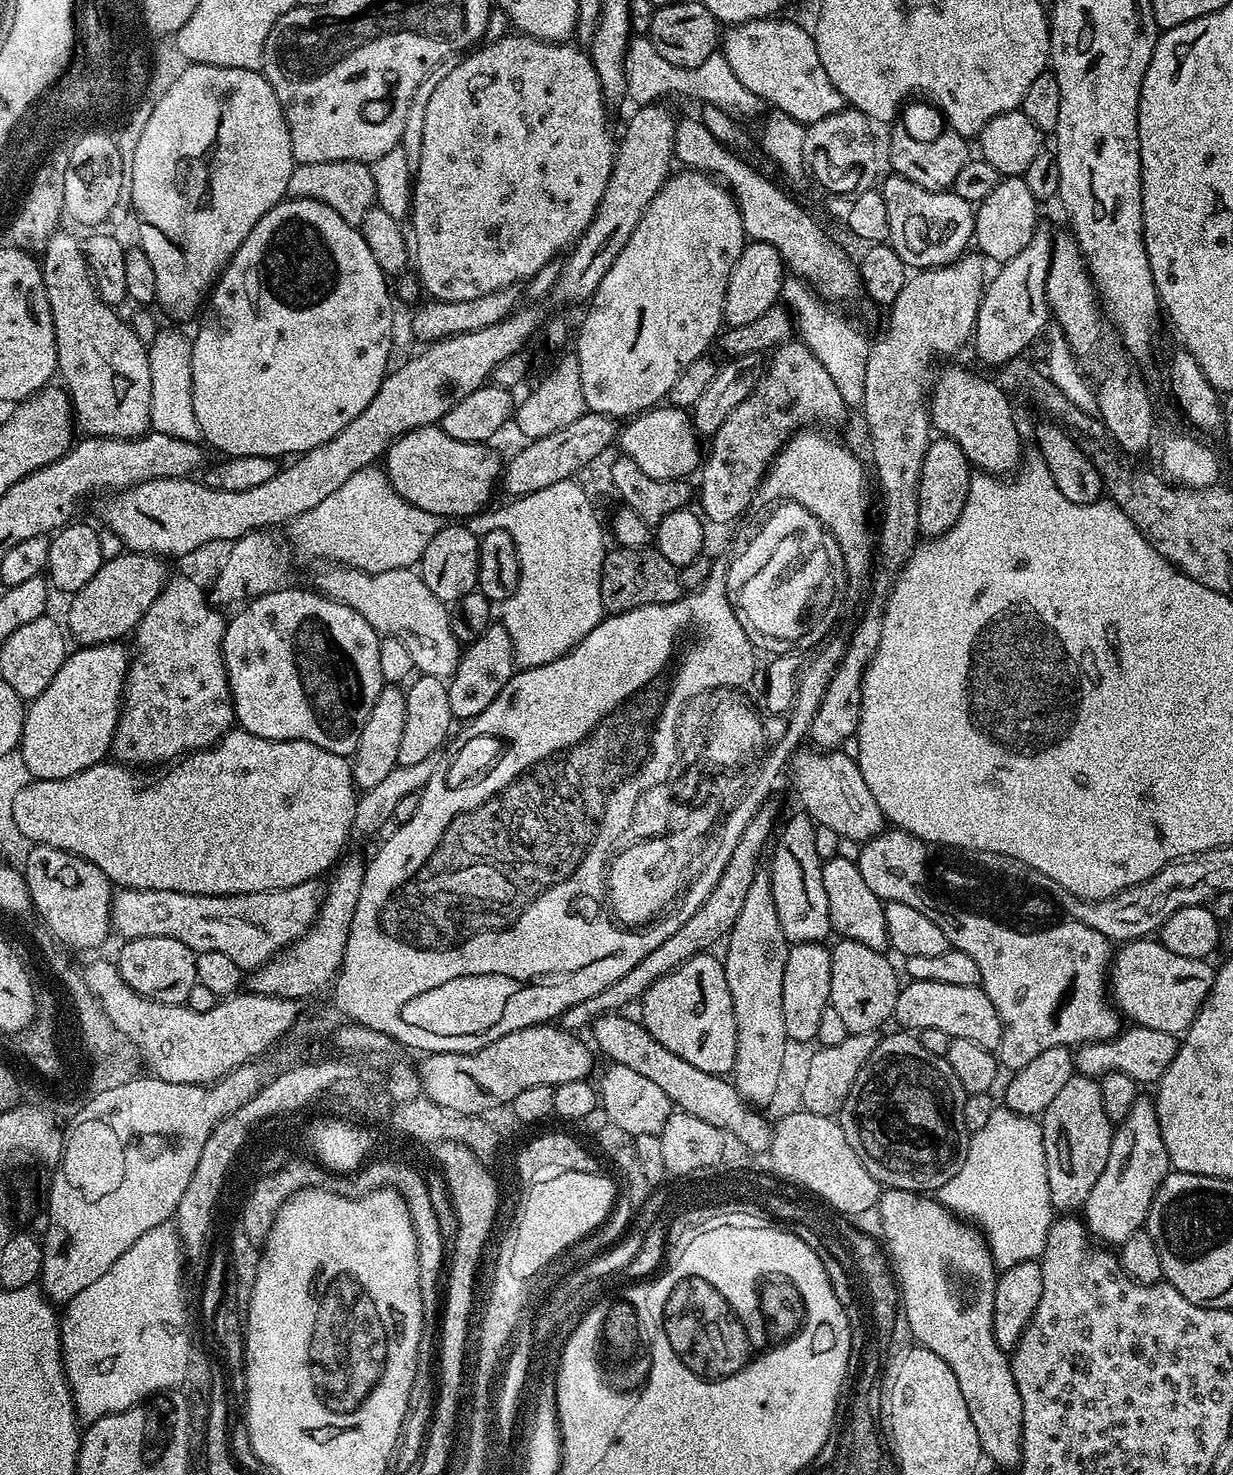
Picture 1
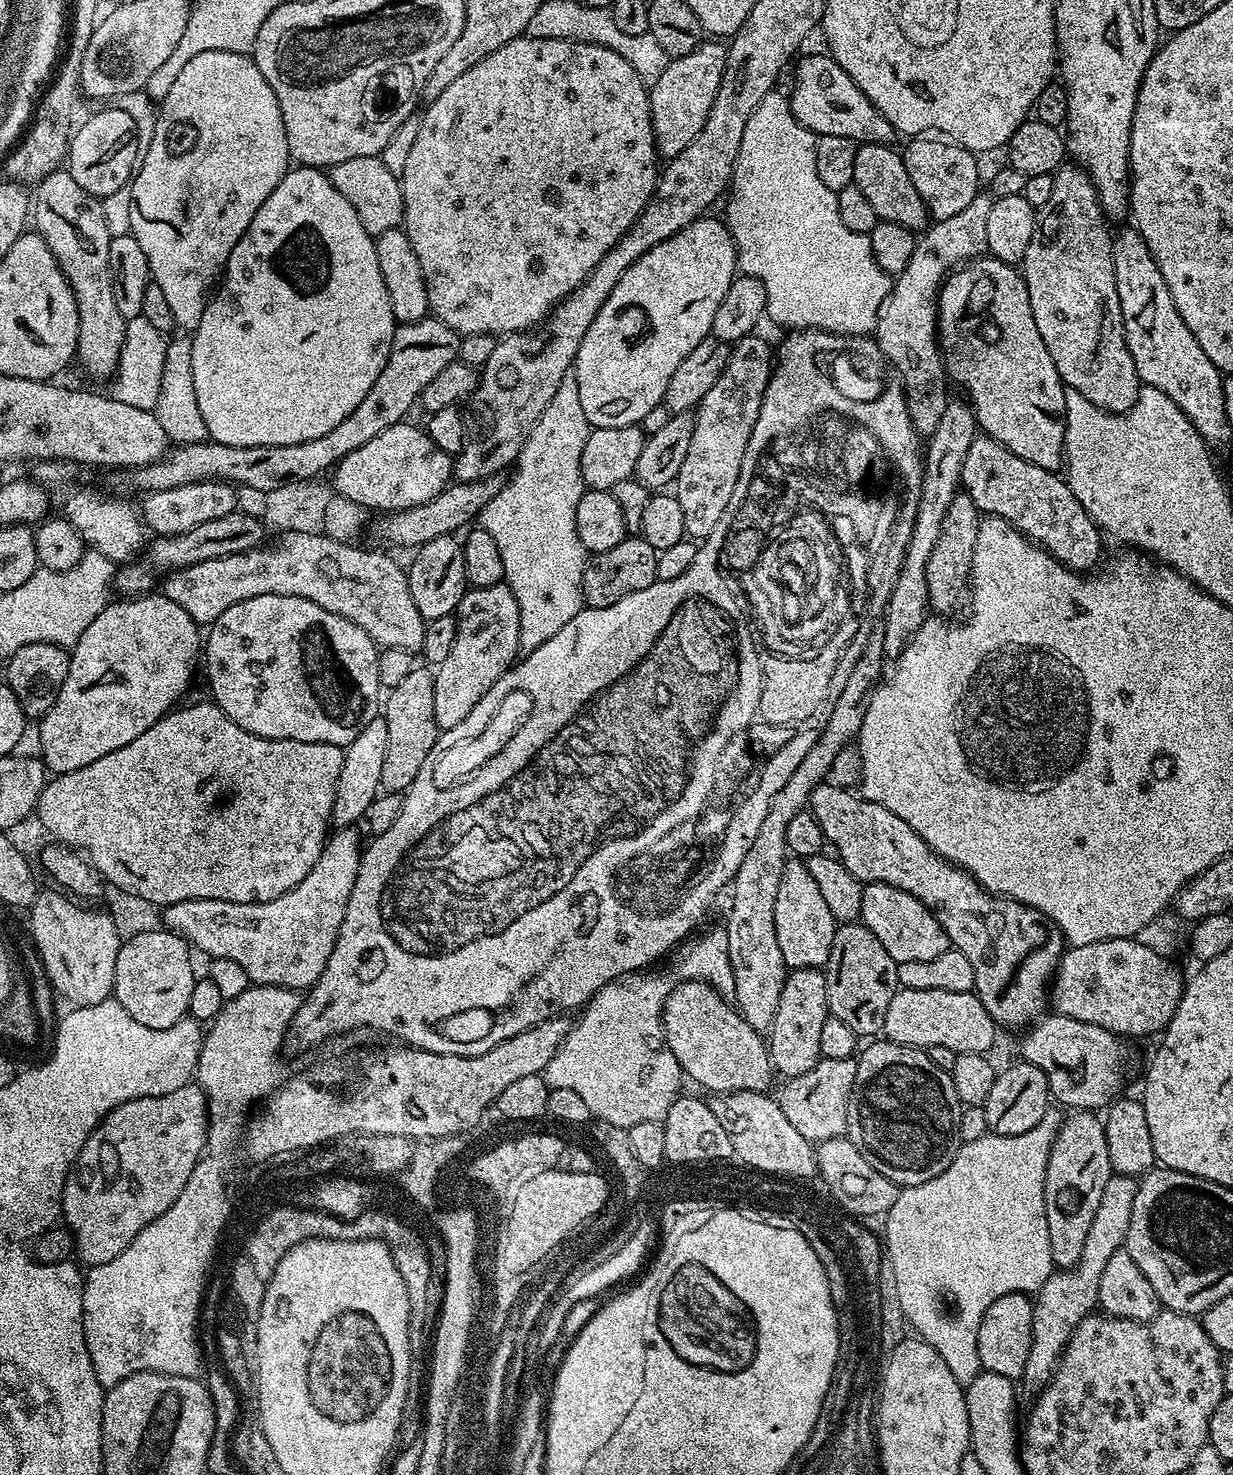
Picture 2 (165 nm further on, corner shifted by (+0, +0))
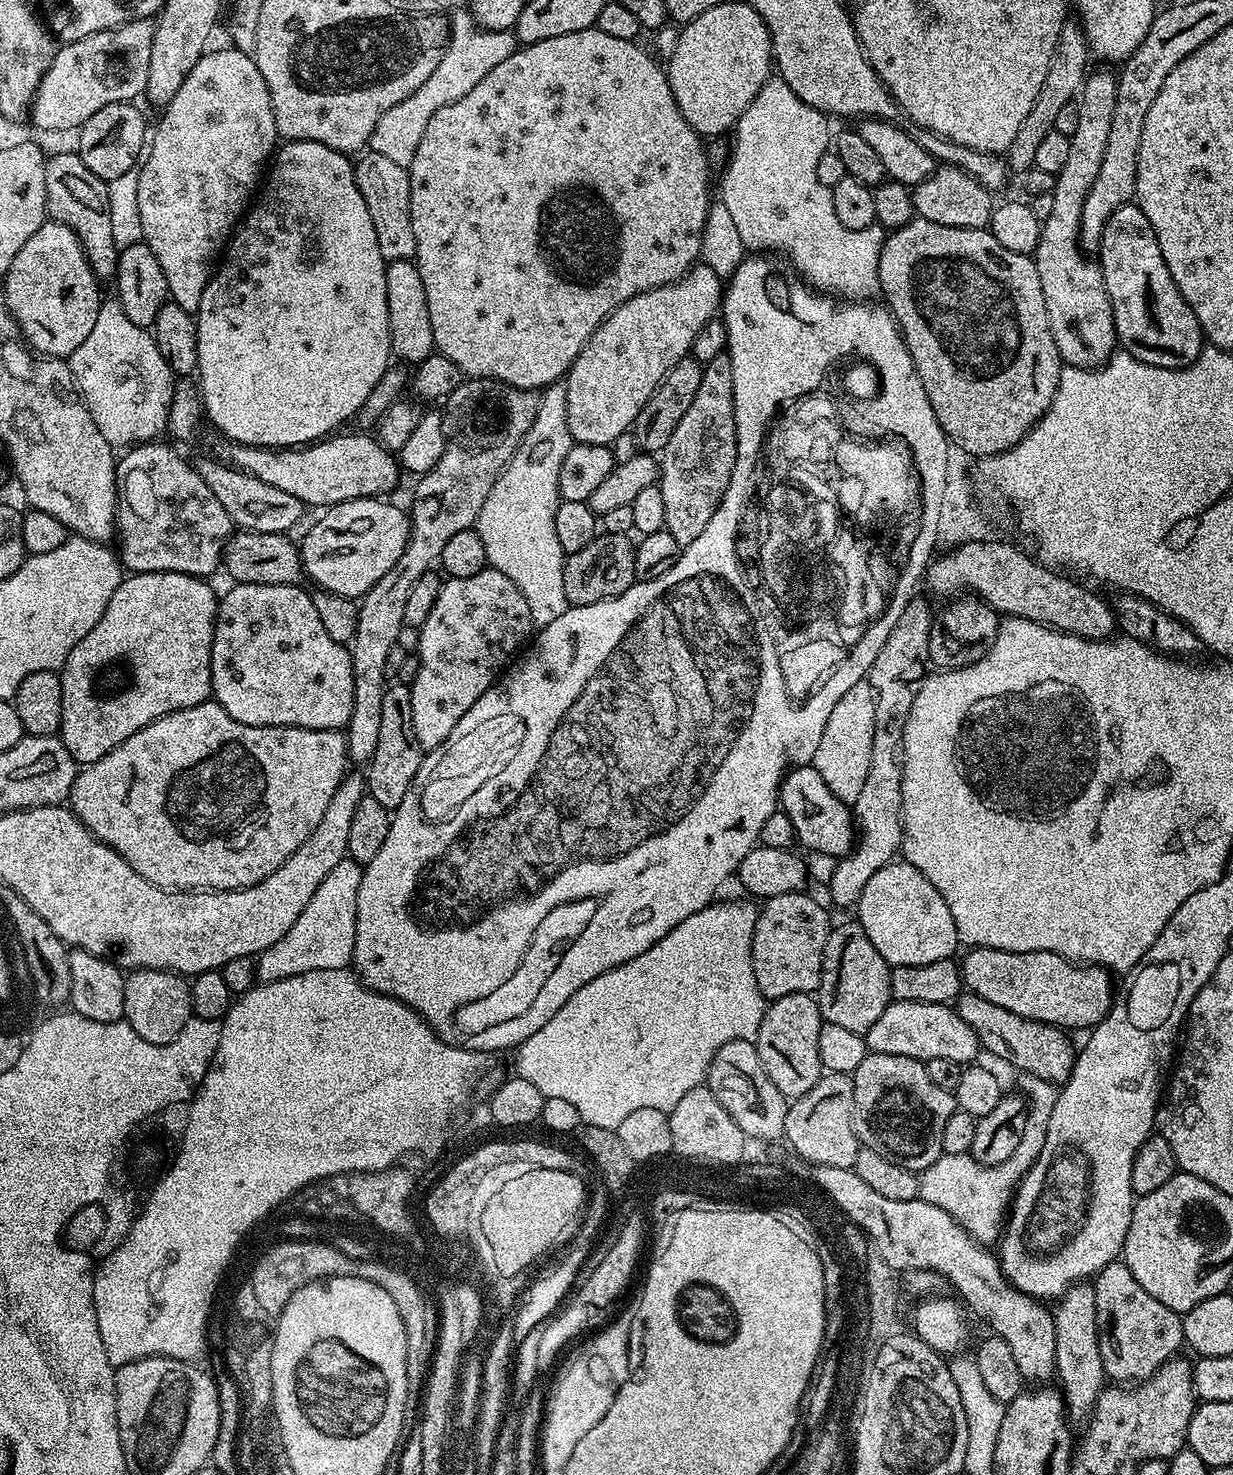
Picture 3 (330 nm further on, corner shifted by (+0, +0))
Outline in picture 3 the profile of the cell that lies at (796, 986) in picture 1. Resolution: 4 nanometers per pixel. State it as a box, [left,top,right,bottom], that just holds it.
[754,992,822,1098]

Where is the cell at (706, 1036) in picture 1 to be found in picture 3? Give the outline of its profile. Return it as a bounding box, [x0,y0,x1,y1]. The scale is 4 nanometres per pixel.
[706,1040,789,1140]

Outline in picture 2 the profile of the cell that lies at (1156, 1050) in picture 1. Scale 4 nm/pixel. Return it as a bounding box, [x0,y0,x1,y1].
[1020,1014,1128,1110]

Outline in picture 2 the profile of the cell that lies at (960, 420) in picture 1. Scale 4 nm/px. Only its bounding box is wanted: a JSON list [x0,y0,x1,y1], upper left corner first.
[960,434,1102,574]

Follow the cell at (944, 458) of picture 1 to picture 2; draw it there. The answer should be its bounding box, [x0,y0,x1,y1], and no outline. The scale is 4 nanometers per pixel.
[926,494,982,612]

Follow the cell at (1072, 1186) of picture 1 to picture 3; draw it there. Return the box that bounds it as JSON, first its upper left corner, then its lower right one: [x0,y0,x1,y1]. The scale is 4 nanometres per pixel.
[1054,1282,1106,1421]

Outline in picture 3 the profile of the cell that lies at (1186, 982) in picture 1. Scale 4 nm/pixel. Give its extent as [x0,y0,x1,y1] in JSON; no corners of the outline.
[959,948,1114,1030]

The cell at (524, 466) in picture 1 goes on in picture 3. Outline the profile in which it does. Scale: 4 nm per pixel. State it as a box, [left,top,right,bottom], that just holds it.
[299,498,412,598]

